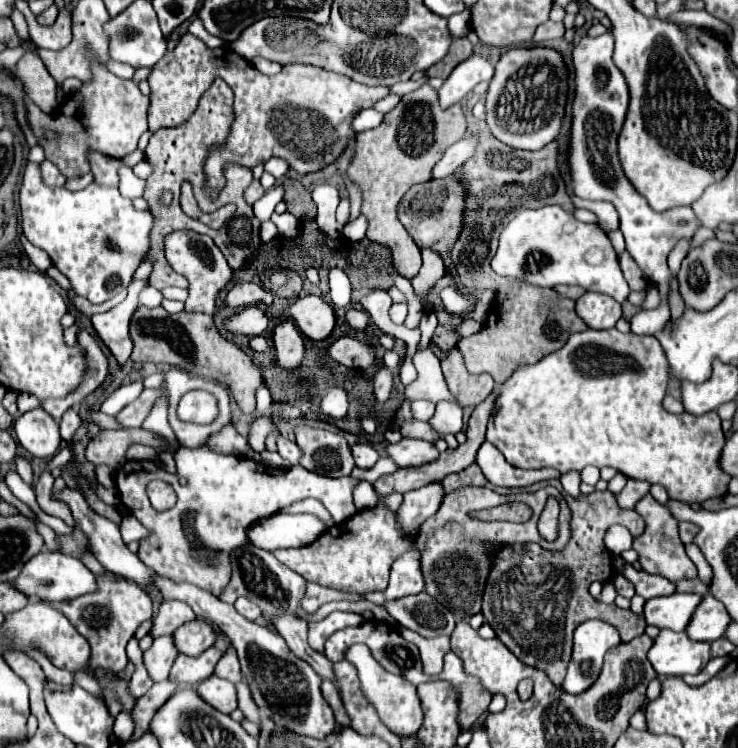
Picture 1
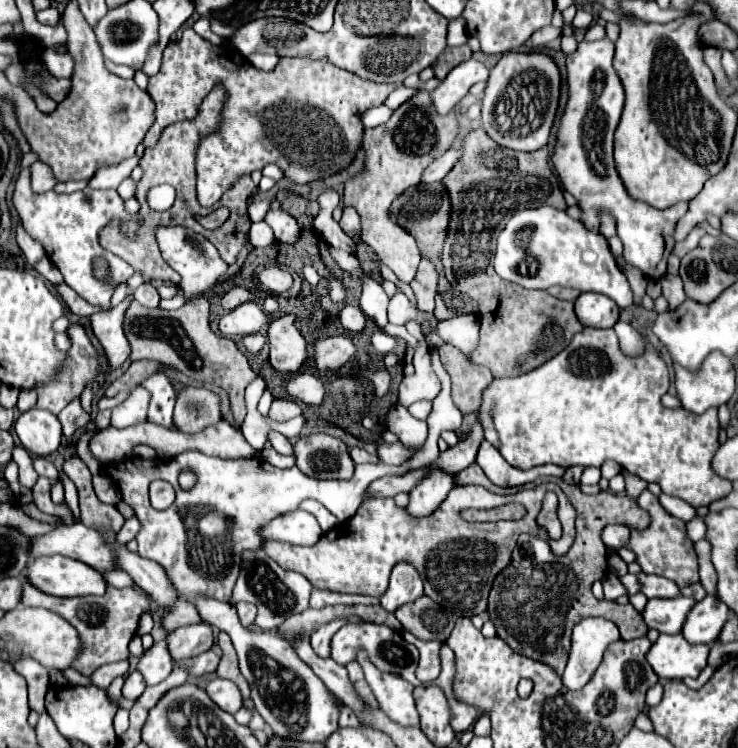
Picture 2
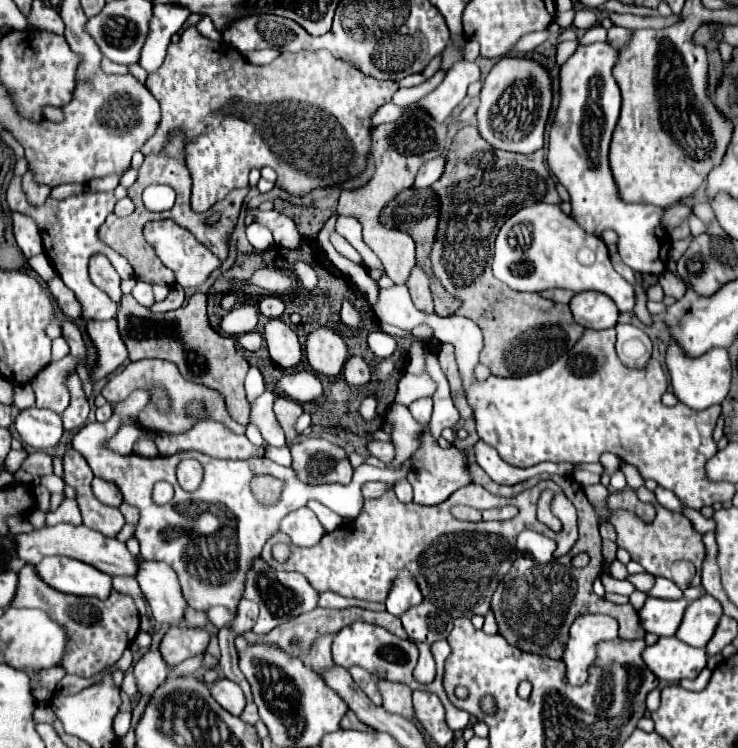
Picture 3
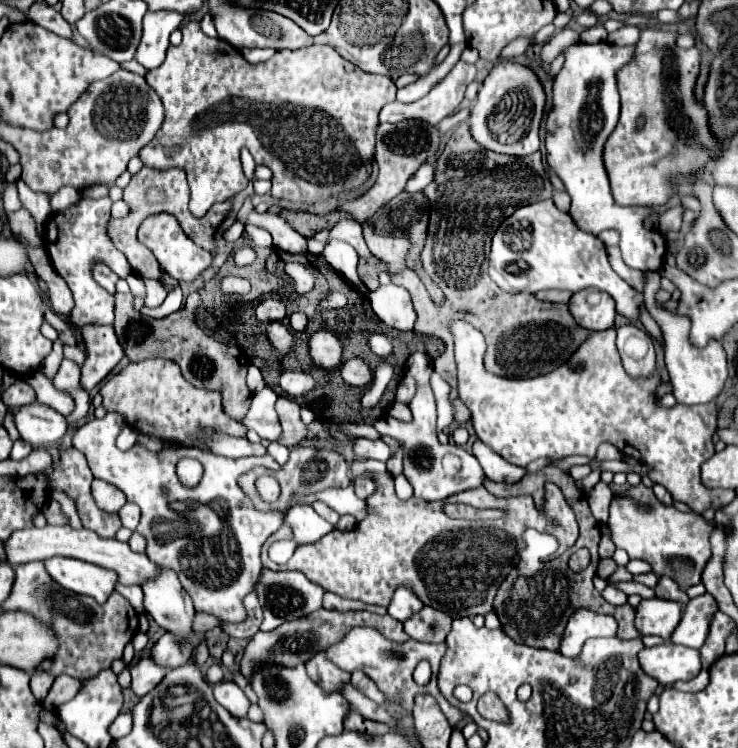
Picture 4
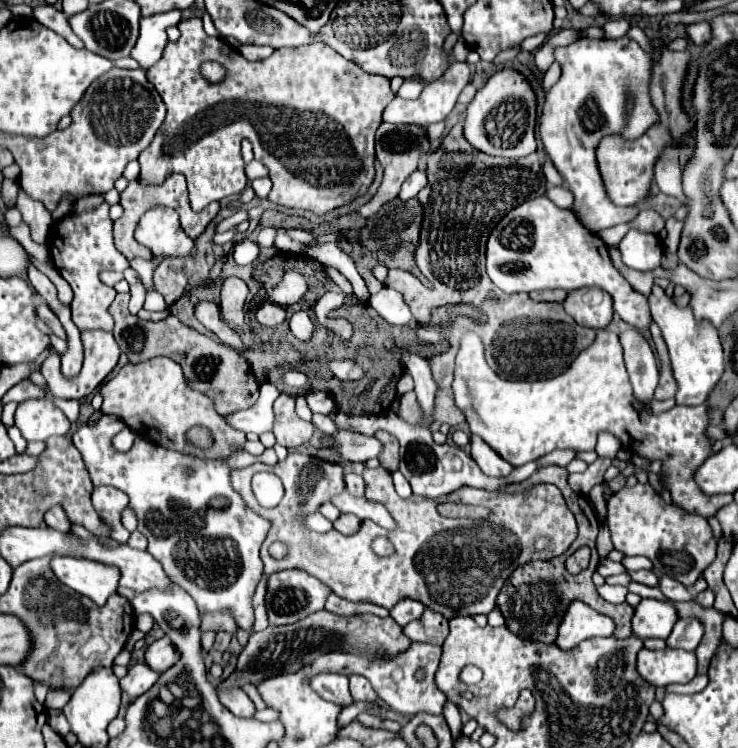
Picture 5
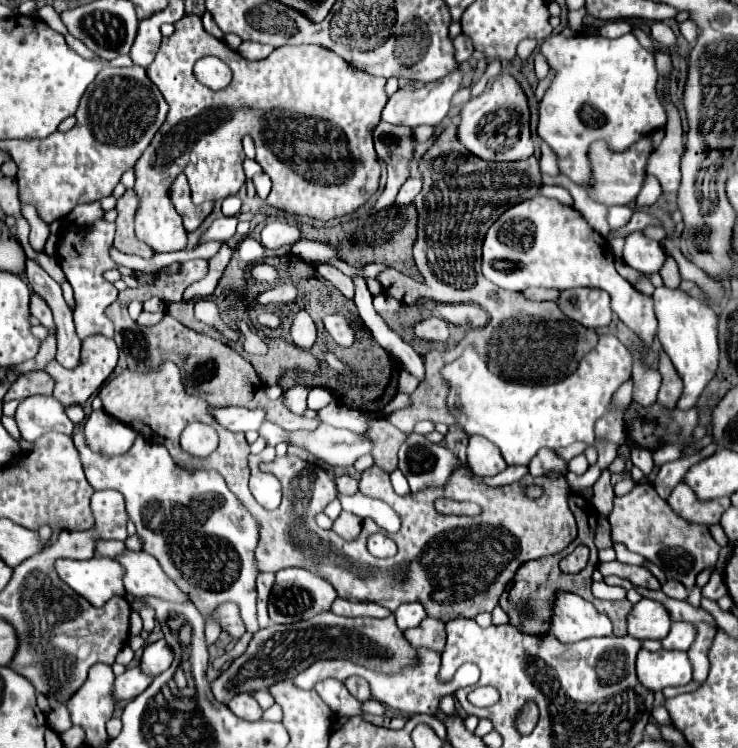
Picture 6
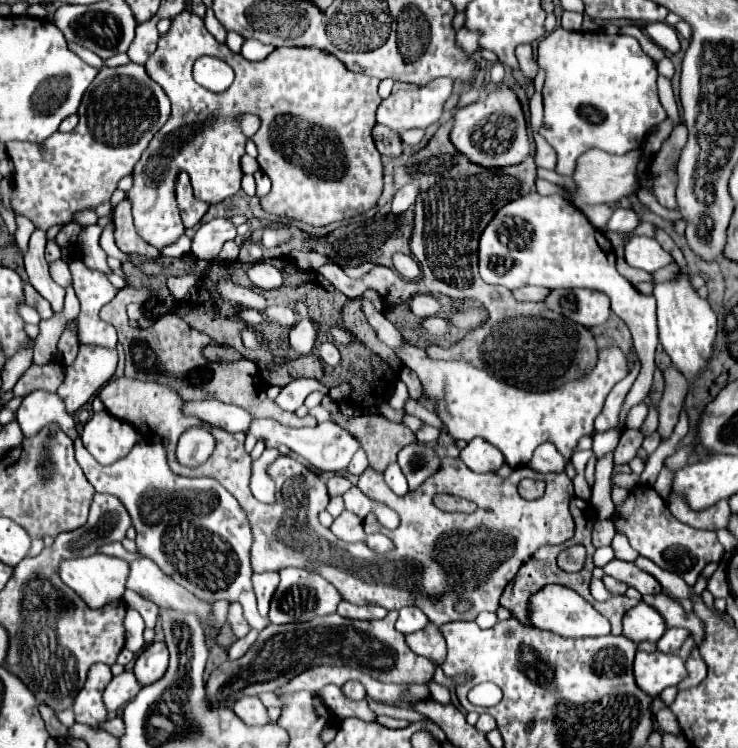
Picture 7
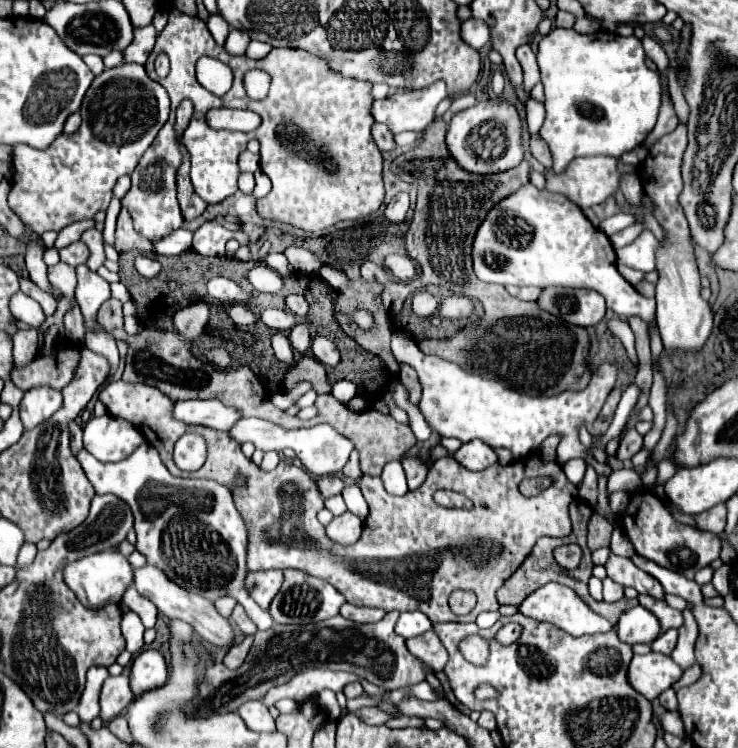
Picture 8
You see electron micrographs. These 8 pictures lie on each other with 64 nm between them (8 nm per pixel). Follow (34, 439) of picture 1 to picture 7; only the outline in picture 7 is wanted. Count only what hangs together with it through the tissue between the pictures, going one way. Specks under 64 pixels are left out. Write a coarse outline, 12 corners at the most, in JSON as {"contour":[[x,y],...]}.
{"contour":[[54,392],[22,398],[16,418],[24,436],[56,422],[72,440],[74,418]]}

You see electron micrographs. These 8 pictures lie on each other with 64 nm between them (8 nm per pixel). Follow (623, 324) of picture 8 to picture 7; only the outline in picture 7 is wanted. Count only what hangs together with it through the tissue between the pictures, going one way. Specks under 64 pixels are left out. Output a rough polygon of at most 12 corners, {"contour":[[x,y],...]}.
{"contour":[[632,350],[634,366],[628,376],[612,388],[602,412],[596,432],[606,432],[618,424],[624,396],[640,372],[640,358]]}

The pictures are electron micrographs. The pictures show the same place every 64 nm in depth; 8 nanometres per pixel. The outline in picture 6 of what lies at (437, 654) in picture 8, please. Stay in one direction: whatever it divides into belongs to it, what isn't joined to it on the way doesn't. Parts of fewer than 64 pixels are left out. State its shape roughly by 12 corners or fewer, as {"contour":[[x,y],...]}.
{"contour":[[422,620],[406,630],[414,648],[428,646],[442,654],[446,642],[444,622]]}

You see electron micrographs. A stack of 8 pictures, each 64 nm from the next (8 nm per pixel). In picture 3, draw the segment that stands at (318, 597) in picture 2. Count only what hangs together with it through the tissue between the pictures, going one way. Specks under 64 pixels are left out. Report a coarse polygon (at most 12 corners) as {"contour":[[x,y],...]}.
{"contour":[[334,592],[320,594],[322,608],[386,610],[384,604],[344,598]]}

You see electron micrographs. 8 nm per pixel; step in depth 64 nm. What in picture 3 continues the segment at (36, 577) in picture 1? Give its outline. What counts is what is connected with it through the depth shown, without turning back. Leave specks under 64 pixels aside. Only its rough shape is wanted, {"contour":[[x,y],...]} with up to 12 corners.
{"contour":[[66,556],[36,564],[42,580],[68,594],[106,600],[112,576]]}

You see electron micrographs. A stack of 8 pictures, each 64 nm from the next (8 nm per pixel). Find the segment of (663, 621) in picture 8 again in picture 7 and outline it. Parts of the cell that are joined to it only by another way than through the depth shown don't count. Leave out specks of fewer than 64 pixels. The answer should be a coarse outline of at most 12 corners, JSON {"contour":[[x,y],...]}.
{"contour":[[664,594],[642,596],[662,614],[668,628],[686,628],[696,644],[704,636],[702,622],[694,612]]}

